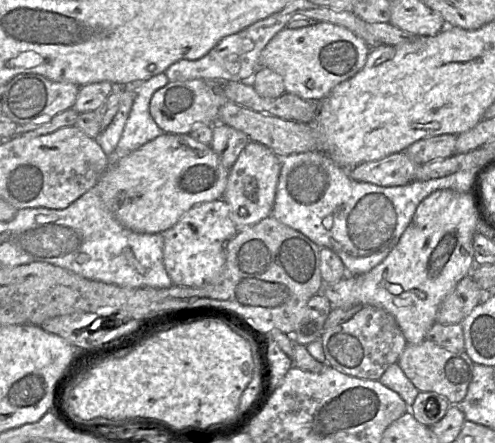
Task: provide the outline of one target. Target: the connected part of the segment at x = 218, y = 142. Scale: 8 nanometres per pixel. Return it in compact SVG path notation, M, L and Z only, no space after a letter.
M225 124L214 125L211 148L225 168L230 170L241 151L249 143L249 137L242 131Z

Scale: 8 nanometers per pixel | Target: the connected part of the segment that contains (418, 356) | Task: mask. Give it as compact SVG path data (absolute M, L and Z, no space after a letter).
M426 339L419 344L407 344L397 363L420 392L437 393L451 405L458 405L464 399L474 367L465 351L454 353Z

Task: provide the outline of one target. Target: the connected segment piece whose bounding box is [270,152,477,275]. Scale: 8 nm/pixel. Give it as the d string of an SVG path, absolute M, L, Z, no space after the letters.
M322 152L294 153L281 159L270 216L302 233L319 247L333 250L341 259L349 275L364 274L379 264L396 245L409 225L418 204L425 197L440 189L450 189L460 193L468 192L476 171L477 167L460 170L440 178L414 180L401 186L378 186L355 181L349 176L347 169L338 166Z

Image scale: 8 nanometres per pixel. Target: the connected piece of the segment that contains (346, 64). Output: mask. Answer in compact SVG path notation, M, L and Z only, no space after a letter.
M317 22L303 28L285 27L279 31L262 50L259 66L269 68L282 77L285 93L305 100L321 101L336 85L364 67L370 50L363 39L345 27Z

